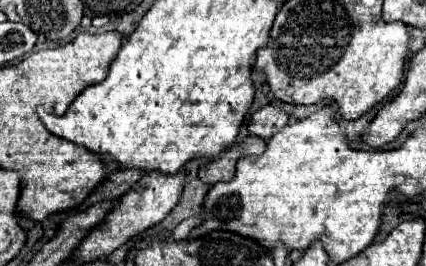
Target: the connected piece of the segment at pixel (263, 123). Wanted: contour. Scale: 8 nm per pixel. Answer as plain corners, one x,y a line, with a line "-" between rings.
265,106
261,110
257,110
251,120
249,120
249,130
263,138
263,140
269,140
273,134
277,134
285,124
289,122
289,114
285,114
283,108
279,106

